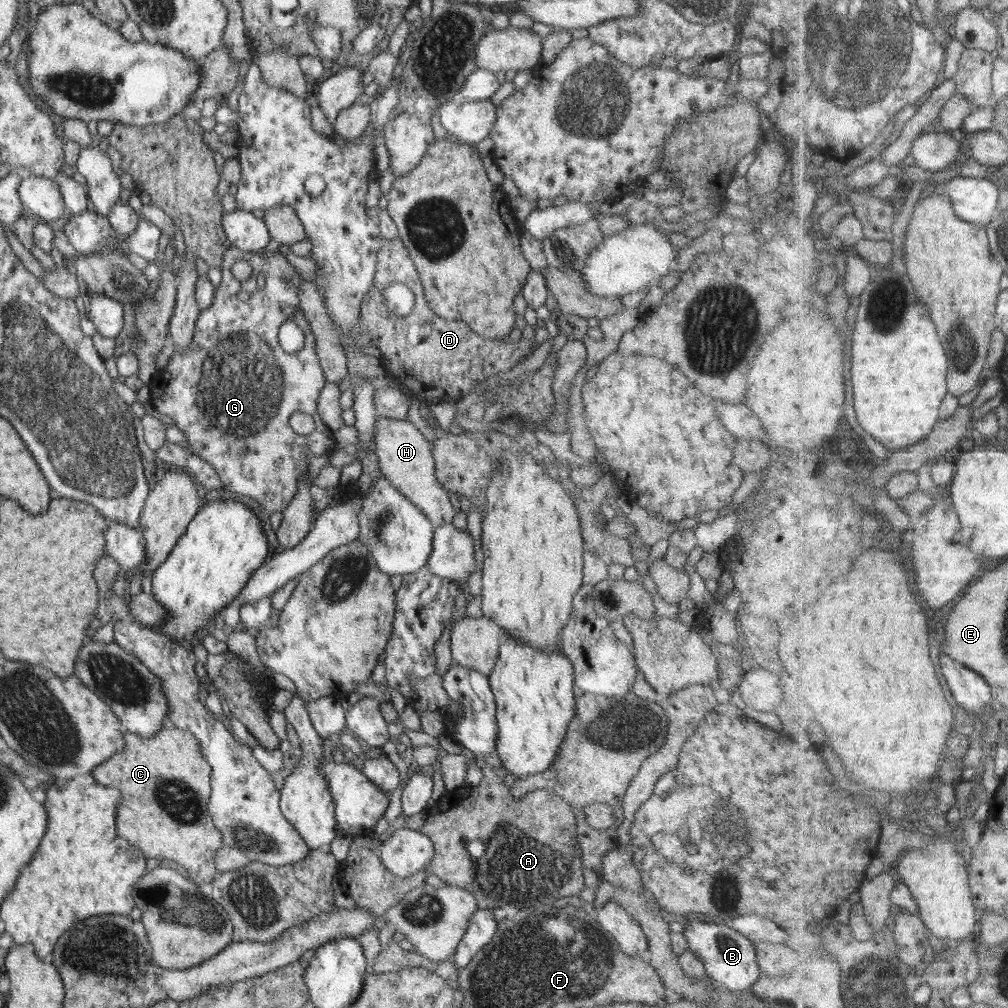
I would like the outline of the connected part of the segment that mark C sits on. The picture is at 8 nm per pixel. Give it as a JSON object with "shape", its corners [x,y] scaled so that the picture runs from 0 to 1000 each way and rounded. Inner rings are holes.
{"shape":[[[169,718],[162,720],[162,722],[153,729],[153,732],[141,732],[139,729],[123,725],[123,734],[125,735],[123,747],[115,747],[114,749],[111,749],[105,756],[97,759],[89,768],[89,770],[93,772],[95,778],[105,781],[113,780],[113,782],[121,786],[121,800],[116,802],[115,809],[115,819],[117,819],[116,826],[119,827],[121,831],[125,831],[125,827],[127,827],[127,835],[130,835],[133,839],[140,842],[148,854],[154,854],[154,856],[156,856],[162,851],[165,851],[165,853],[173,853],[173,855],[176,855],[176,857],[179,857],[181,861],[186,863],[188,868],[188,870],[192,876],[197,878],[200,877],[200,875],[210,875],[214,868],[217,867],[214,861],[212,848],[218,840],[222,839],[222,837],[220,826],[212,817],[207,805],[206,795],[210,786],[208,779],[209,760],[200,748],[197,734],[190,727],[186,727],[185,725],[170,720]]]}

